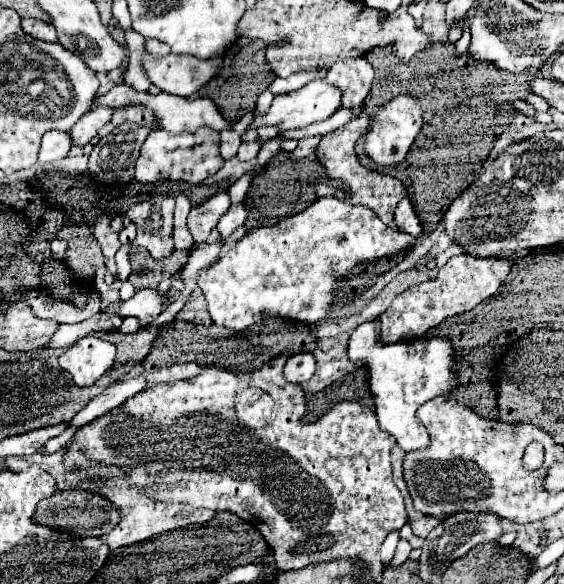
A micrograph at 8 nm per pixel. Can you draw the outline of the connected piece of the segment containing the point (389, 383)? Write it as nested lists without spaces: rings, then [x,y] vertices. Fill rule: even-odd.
[[[367,321],[353,329],[347,343],[347,355],[351,363],[361,363],[361,367],[367,371],[379,425],[397,439],[397,445],[403,451],[427,447],[429,435],[423,423],[417,419],[415,411],[435,395],[449,395],[459,387],[455,347],[441,337],[385,345],[377,337],[377,325],[373,321]]]

